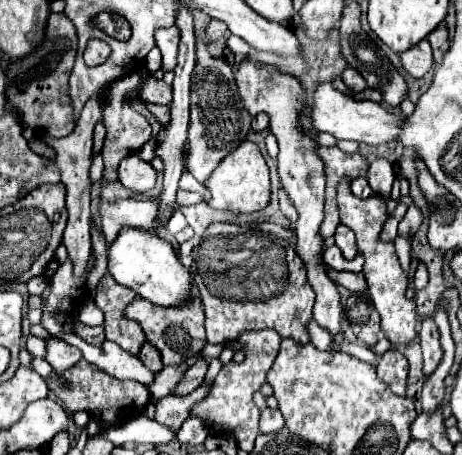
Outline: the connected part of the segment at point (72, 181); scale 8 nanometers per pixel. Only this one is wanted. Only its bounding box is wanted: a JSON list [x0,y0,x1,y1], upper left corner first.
[44,87,105,275]

